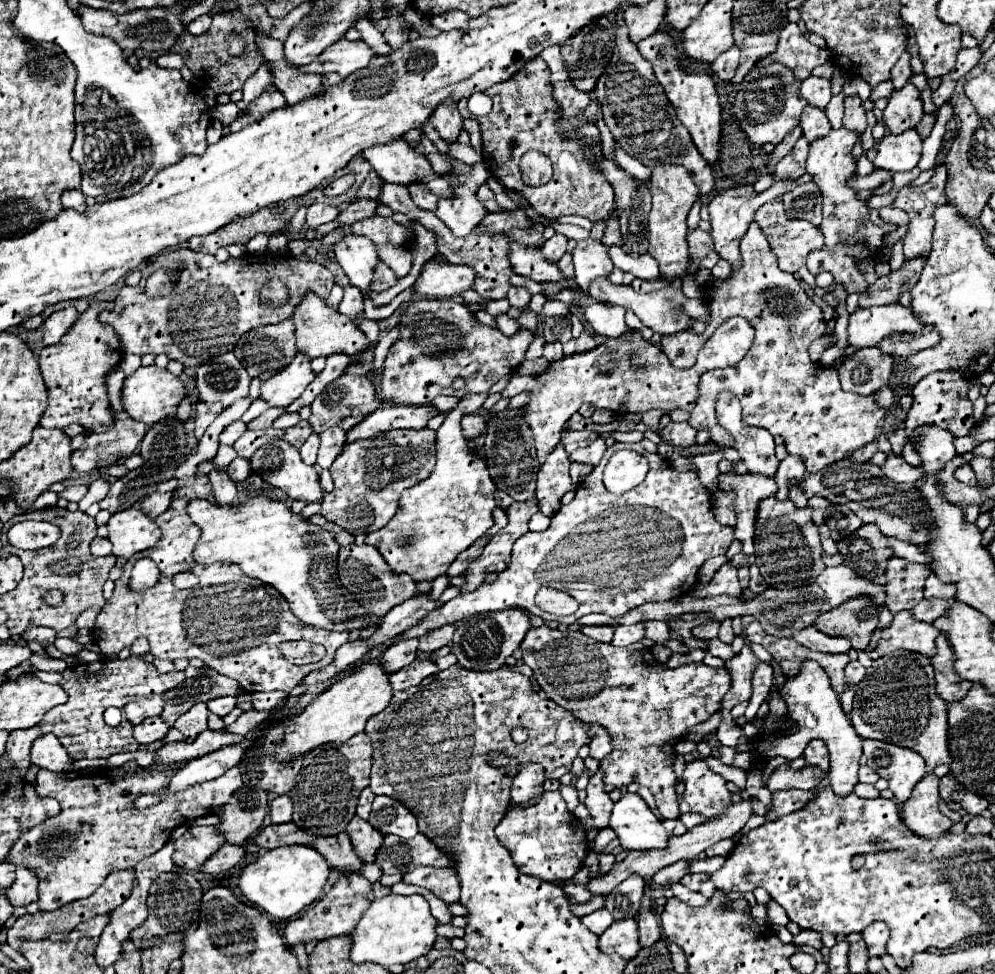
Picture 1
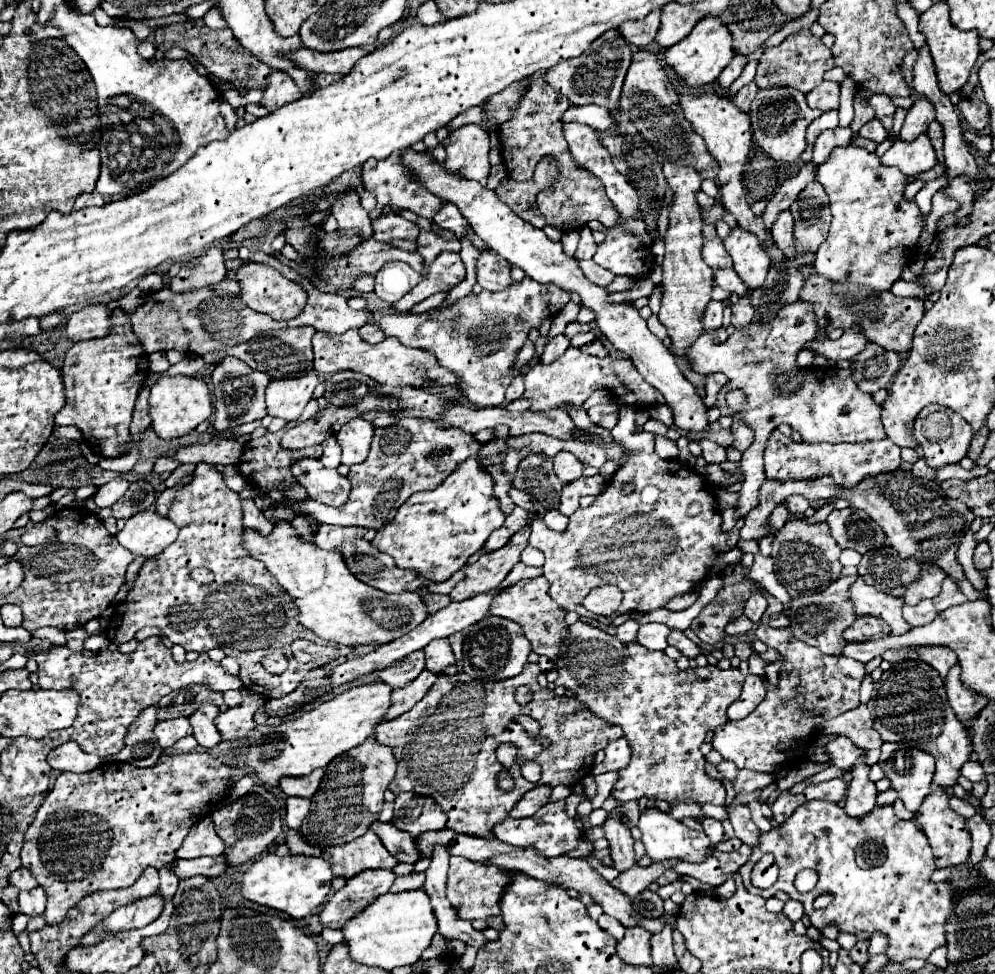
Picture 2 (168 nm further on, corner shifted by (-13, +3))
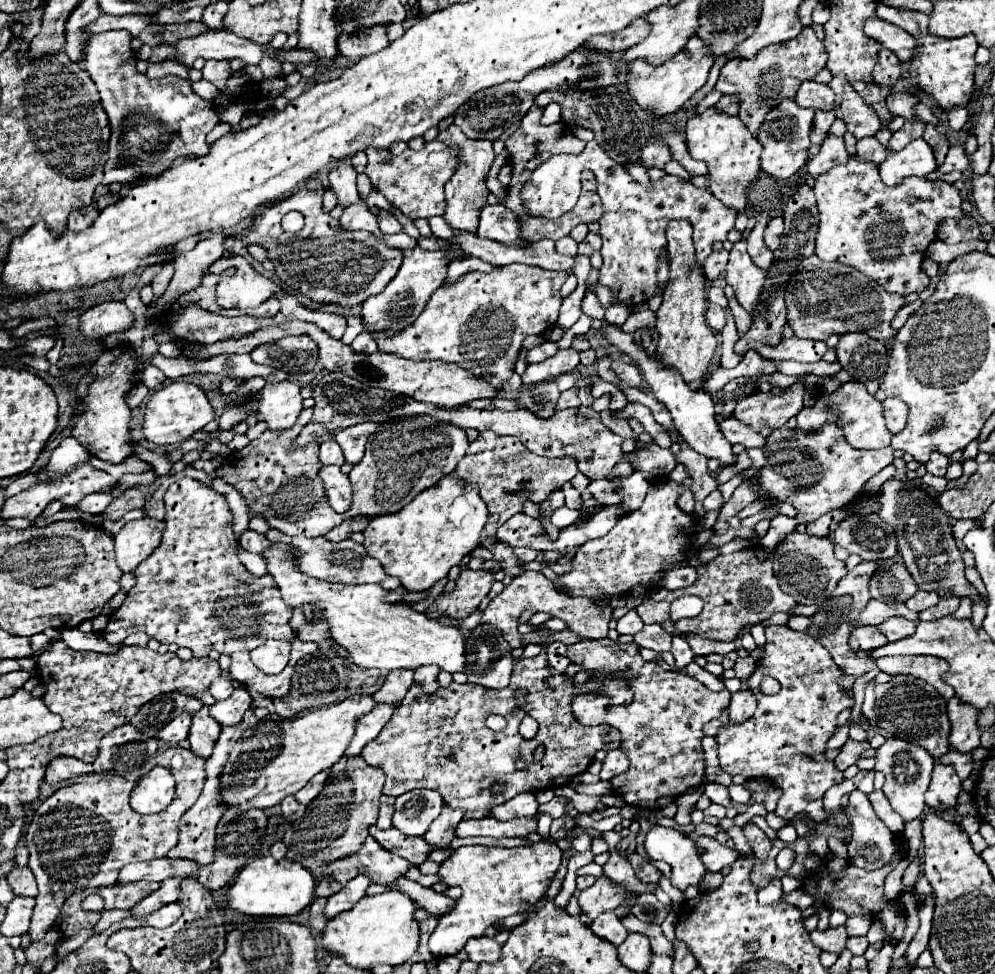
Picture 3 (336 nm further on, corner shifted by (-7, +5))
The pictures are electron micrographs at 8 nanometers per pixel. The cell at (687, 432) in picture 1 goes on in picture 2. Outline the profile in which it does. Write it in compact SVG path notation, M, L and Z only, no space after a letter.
M718 422L712 424L712 430L708 430L708 434L700 434L700 438L696 438L696 442L698 442L698 440L704 440L704 438L706 438L706 440L712 440L712 442L724 446L724 448L732 446L732 442L734 442L734 440L732 440L732 432L720 428Z

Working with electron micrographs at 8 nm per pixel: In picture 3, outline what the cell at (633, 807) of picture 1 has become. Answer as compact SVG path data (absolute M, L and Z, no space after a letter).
M652 824L646 834L644 850L648 858L662 860L672 866L672 872L676 874L676 882L672 884L682 892L686 886L698 884L706 872L696 842L676 828Z

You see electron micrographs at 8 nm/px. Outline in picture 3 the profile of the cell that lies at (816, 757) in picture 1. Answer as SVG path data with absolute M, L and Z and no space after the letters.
M848 738L846 744L840 748L840 752L838 752L838 756L836 756L836 768L838 768L838 770L846 770L848 766L856 764L856 760L860 758L860 754L862 754L864 750L868 750L868 748L870 748L868 742L856 742L856 740Z

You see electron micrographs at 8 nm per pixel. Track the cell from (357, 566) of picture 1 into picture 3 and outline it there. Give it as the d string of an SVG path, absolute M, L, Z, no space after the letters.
M294 536L292 548L296 550L300 570L312 578L344 582L344 584L380 584L388 578L382 564L378 564L378 560L374 560L372 556L366 556L364 546L354 542L352 538L342 540L342 542L330 542L324 536L320 536L320 538Z

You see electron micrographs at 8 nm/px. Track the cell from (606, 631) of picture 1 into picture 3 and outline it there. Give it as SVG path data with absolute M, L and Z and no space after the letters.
M636 610L626 612L620 620L618 620L618 634L626 634L626 636L634 636L640 628L644 626L644 622L640 620L640 616L636 614Z

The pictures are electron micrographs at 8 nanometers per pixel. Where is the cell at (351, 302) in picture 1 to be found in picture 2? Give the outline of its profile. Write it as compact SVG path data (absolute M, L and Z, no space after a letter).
M364 326L360 328L360 336L368 342L368 344L378 344L380 340L384 340L384 336L380 334L380 330L376 330L376 326Z

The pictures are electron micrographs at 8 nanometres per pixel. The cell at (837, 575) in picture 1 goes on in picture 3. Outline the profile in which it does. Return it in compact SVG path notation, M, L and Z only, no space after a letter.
M894 616L894 618L886 620L886 622L882 622L882 624L878 626L878 630L880 630L890 642L894 642L894 640L900 640L900 638L904 638L904 636L914 634L916 622L910 622L910 620L906 620L906 618L902 618L902 616Z

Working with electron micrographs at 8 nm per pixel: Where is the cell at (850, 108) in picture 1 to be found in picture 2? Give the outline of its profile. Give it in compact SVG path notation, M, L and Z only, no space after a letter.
M870 120L868 124L862 126L862 130L858 134L864 136L864 138L868 138L868 140L872 140L872 142L876 142L876 144L880 144L880 142L886 140L886 130L884 130L884 126L882 126L880 120Z

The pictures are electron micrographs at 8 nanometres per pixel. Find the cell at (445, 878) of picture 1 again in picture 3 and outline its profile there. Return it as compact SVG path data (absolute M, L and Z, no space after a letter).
M534 844L520 848L492 848L492 846L462 846L440 864L440 882L462 888L462 896L454 900L454 908L438 920L430 936L430 952L436 958L452 956L464 948L468 938L482 936L488 926L500 926L504 918L524 912L538 902L556 874L562 852L556 844Z

